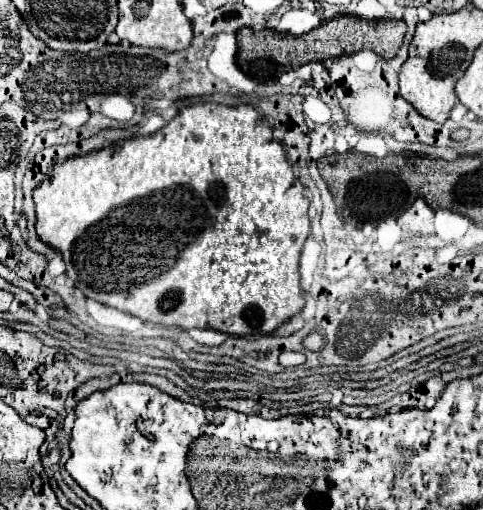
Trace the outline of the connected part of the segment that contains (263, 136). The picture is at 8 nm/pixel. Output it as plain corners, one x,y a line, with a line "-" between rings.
199,103
191,107
183,107
179,115
159,129
153,135
125,139
119,145
109,145
101,151
69,157
63,163
55,165
51,175
47,175
41,185
33,193
35,213
37,213
37,233
39,237
63,253
67,263
67,275
75,281
75,285
103,305
117,307
129,315
141,317
151,323
177,325
181,329
217,329
227,335
255,335
255,333
273,333
287,319
301,313
305,307
305,291
301,287
299,273
299,257
305,239
309,237
309,199
303,195
303,185
295,179
291,165
287,163
281,141
273,137
273,127
269,121
251,105
227,107
219,103

